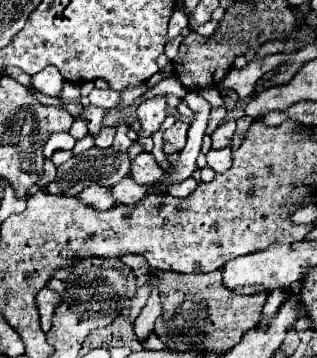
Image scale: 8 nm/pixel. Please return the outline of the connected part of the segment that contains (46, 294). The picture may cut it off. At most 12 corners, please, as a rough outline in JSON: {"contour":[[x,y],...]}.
{"contour":[[44,287],[38,293],[42,331],[48,333],[52,317],[62,303],[60,293]]}

